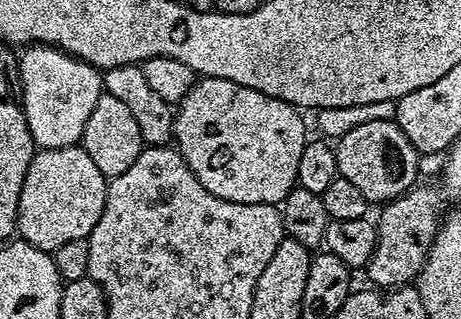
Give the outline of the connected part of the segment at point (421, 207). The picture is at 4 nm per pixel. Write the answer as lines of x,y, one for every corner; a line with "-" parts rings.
416,185
402,198
394,198
386,203
377,217
377,244
365,274
372,287
394,288
414,283
421,268
429,260
431,246
435,243
435,234
439,231
444,217
443,194
435,186

